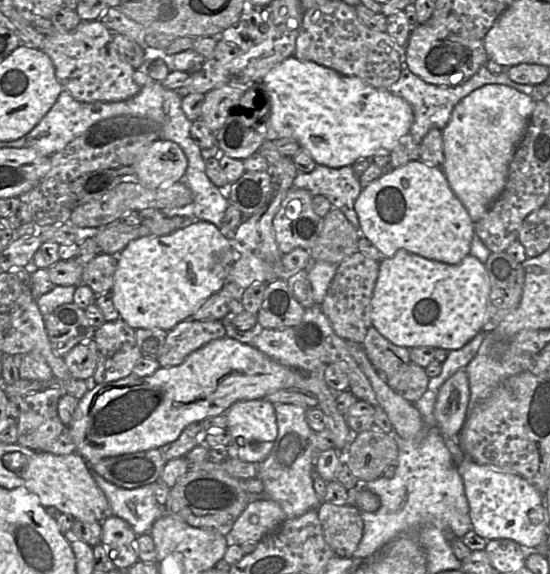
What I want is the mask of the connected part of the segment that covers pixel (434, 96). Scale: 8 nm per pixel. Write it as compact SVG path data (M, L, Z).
M400 47L399 51L401 61L401 74L399 80L389 89L393 94L406 100L414 111L414 121L410 129L410 134L413 136L414 141L420 145L424 137L433 128L443 130L451 119L452 112L455 106L466 96L474 90L487 85L487 84L502 84L518 91L531 95L534 85L519 84L512 81L506 72L501 74L492 74L487 65L483 65L479 70L464 84L459 86L438 86L430 84L415 75L408 67L406 62L405 47Z

